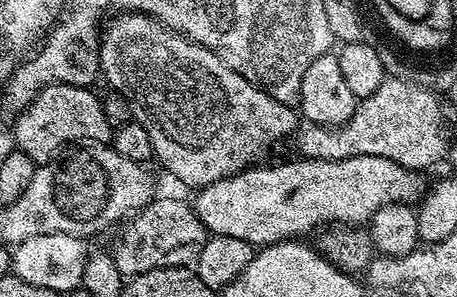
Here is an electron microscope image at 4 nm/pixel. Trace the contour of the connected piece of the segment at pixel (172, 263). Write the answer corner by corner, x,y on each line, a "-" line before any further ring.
156,196
127,223
120,231
115,246
109,249
117,271
121,271
127,279
145,271
190,266
201,255
201,247
209,236
203,221
195,214
194,204
190,200
182,201
179,197

